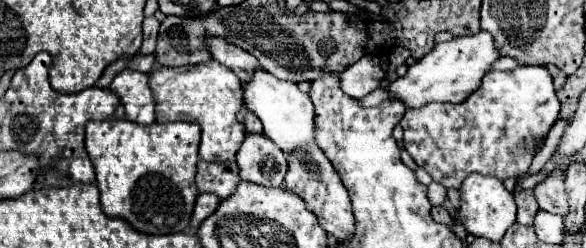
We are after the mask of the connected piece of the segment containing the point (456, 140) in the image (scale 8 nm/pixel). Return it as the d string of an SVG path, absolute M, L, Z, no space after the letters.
M524 65L514 71L490 71L484 75L482 85L464 103L426 103L424 107L408 107L402 119L404 149L410 157L430 173L430 177L444 187L460 187L470 173L492 175L496 179L522 177L528 173L532 159L540 151L548 131L560 115L560 101L556 97L552 75L546 67Z

